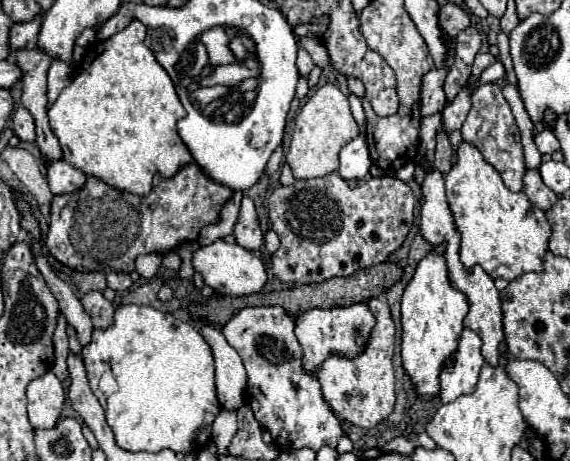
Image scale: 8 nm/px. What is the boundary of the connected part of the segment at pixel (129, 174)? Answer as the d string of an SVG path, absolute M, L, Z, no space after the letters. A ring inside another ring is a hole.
M132 21L124 31L102 41L98 49L88 55L88 61L80 65L72 83L48 109L50 127L60 139L64 159L72 167L102 179L106 185L118 191L128 191L140 197L150 193L150 181L156 173L162 177L172 177L184 165L194 163L192 153L176 131L176 121L186 115L186 109L182 107L168 73L158 65L152 51L144 47L144 37L146 27L138 21Z

